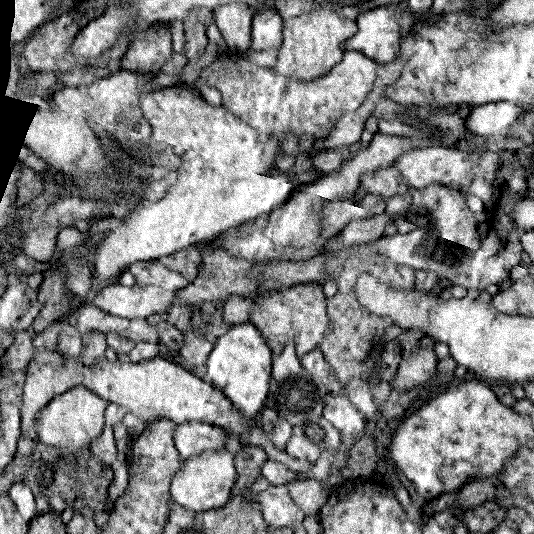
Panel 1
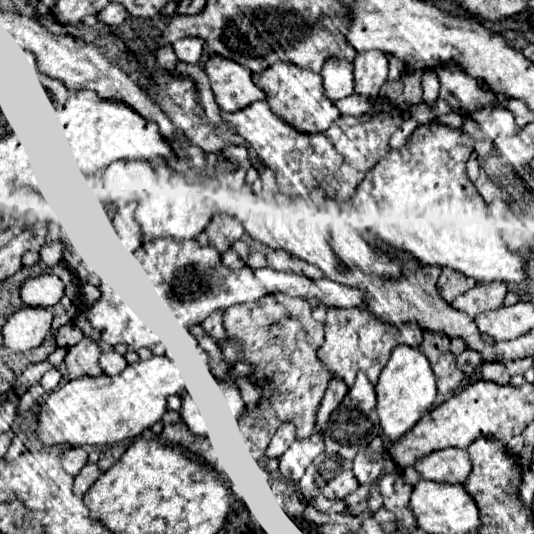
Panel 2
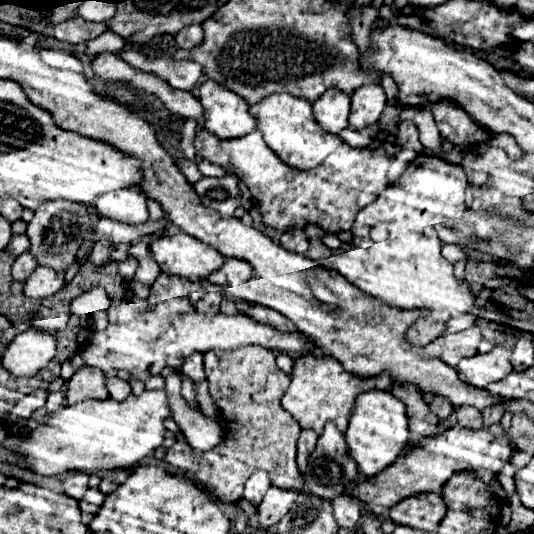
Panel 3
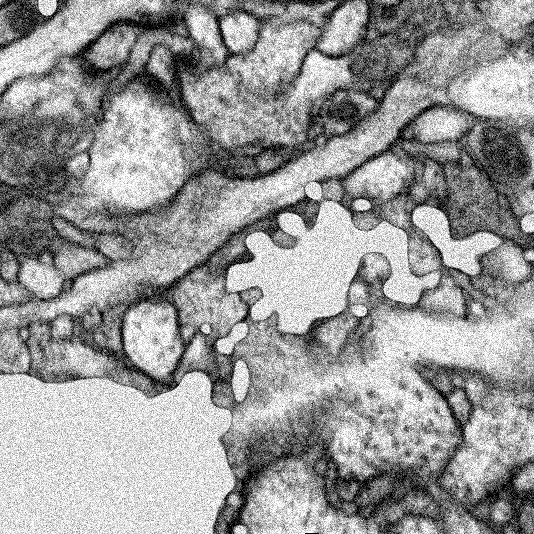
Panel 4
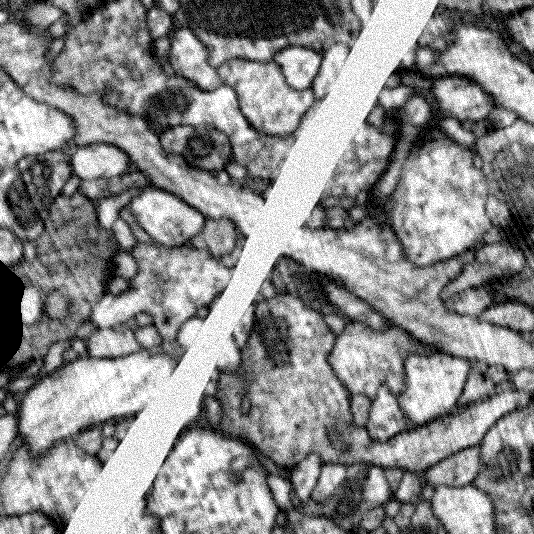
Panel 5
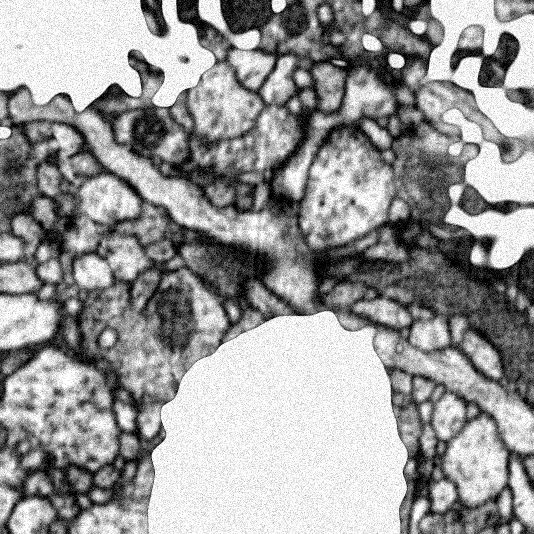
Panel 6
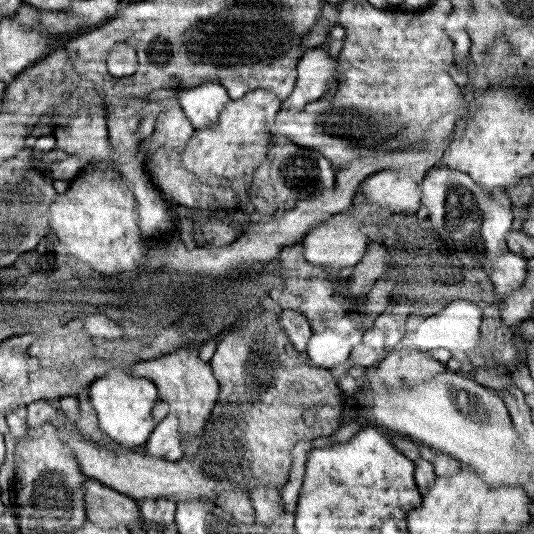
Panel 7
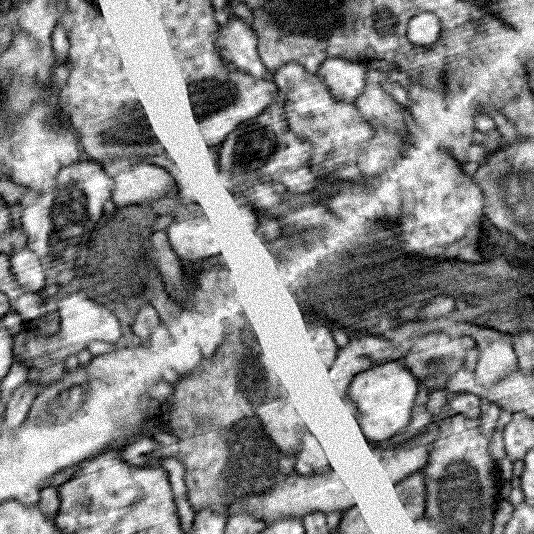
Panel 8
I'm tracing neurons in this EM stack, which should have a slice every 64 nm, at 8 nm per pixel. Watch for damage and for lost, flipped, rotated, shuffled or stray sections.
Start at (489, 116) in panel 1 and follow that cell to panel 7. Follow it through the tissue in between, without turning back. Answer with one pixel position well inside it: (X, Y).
(392, 190)

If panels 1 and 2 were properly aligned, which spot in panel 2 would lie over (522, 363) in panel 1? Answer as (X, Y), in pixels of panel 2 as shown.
(92, 425)

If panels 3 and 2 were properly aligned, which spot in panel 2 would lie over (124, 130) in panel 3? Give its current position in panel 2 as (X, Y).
(133, 100)

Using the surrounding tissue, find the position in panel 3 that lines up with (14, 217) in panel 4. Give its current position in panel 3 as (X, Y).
(515, 307)

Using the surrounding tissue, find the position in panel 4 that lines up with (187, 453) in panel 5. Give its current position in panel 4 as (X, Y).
(416, 387)

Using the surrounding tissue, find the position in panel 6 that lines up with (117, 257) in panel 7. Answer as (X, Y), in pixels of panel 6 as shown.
(329, 225)

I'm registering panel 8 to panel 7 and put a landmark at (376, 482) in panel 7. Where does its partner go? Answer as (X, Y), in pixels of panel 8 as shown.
(99, 505)

